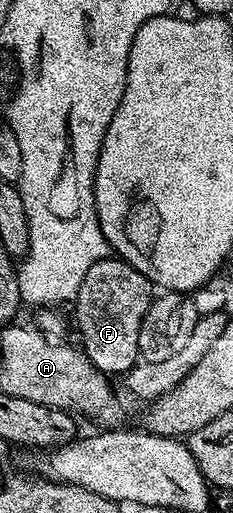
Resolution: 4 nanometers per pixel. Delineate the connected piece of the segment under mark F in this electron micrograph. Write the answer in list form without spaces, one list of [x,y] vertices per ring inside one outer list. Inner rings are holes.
[[[109,258],[90,266],[86,278],[82,278],[74,307],[76,324],[84,339],[82,350],[99,372],[116,378],[116,375],[119,377],[128,373],[141,359],[138,334],[142,330],[142,318],[146,318],[146,310],[150,310],[153,299],[152,281],[134,270],[134,266],[130,266],[125,260]]]

